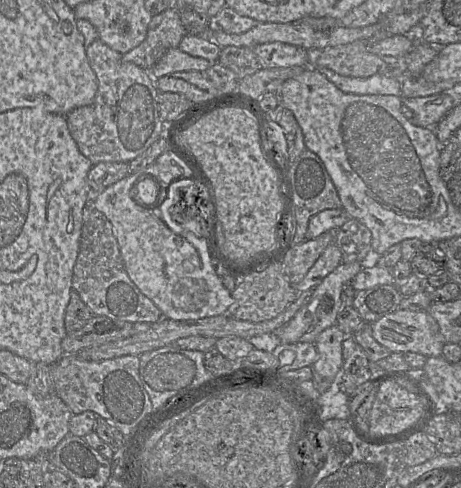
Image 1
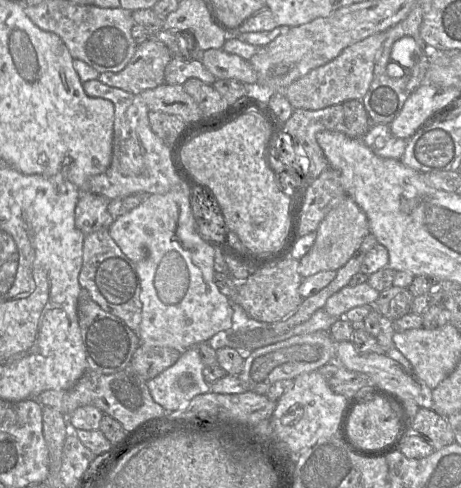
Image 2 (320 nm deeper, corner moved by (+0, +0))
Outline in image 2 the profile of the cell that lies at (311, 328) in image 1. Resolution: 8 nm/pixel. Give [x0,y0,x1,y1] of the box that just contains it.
[239,331,335,395]

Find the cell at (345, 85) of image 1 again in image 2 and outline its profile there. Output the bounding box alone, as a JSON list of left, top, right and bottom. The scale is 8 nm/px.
[363,124,408,160]

